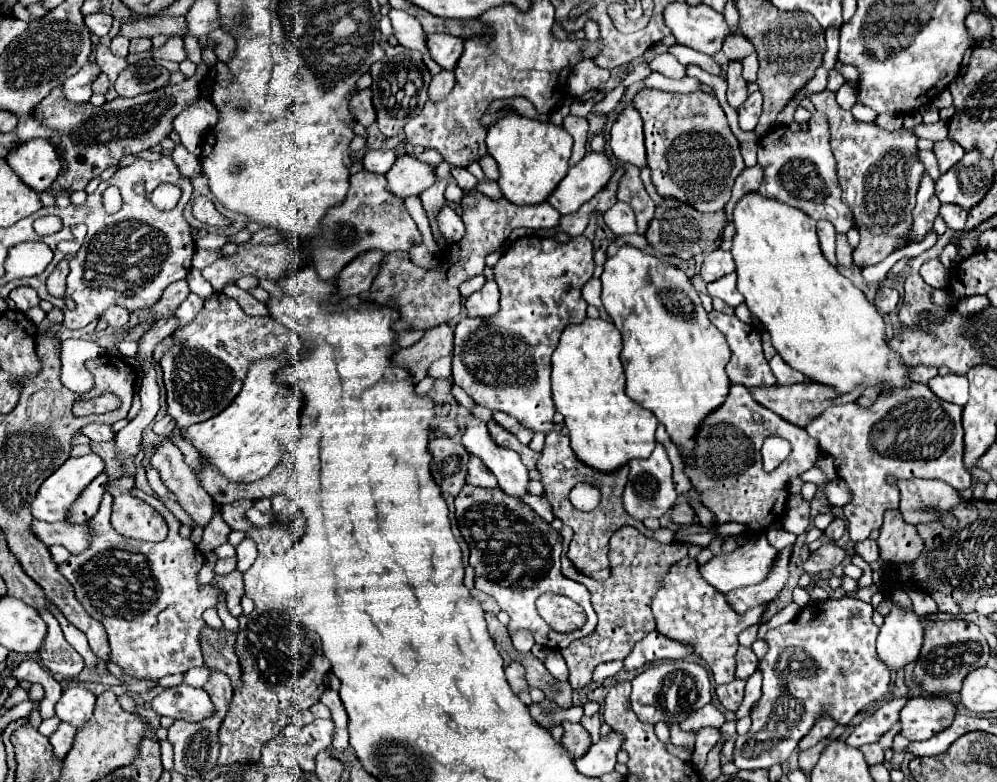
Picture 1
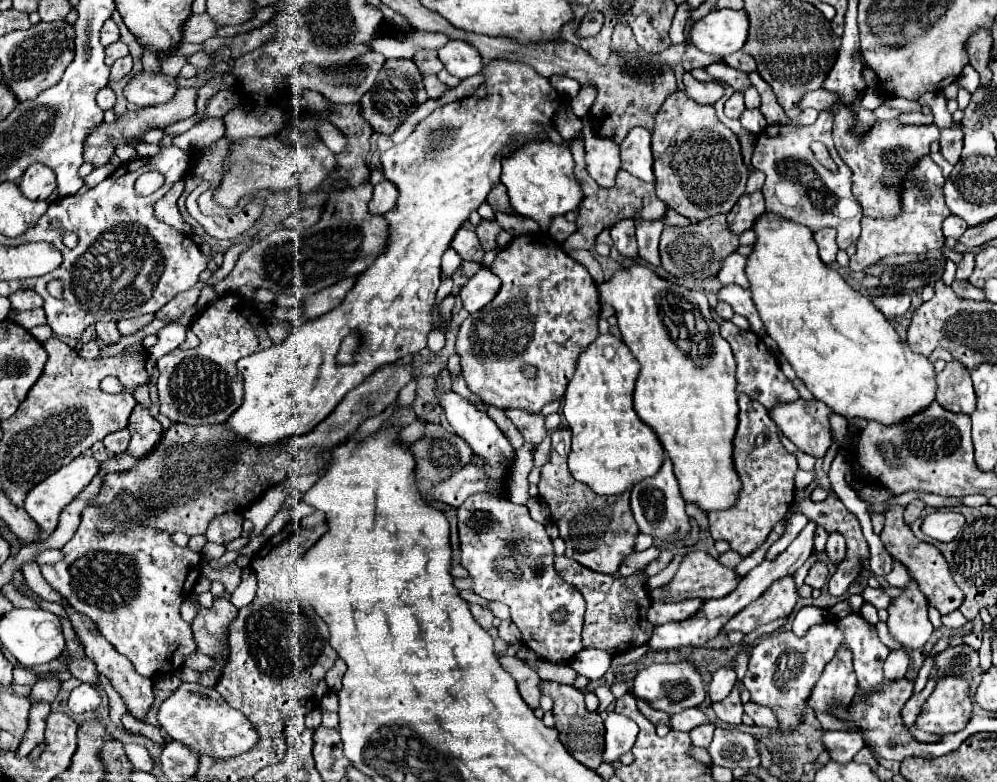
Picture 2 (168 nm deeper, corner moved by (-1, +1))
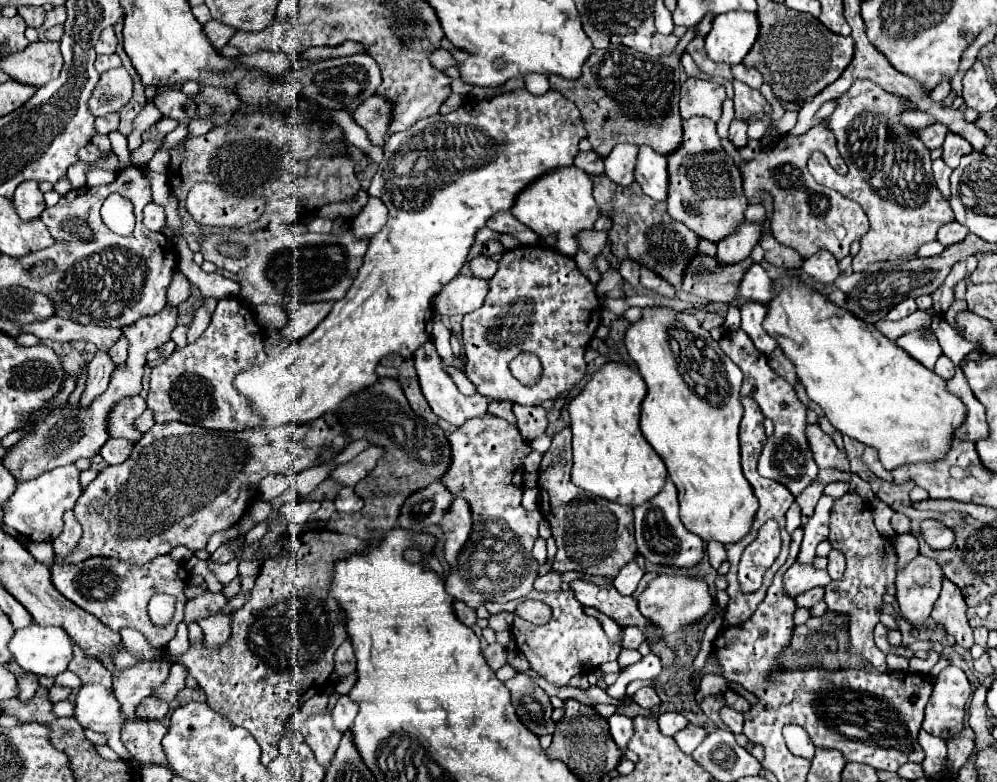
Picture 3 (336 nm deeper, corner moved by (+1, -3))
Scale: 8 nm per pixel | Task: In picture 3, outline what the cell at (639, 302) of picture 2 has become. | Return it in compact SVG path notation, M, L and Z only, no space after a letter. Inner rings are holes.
M643 308L643 318L631 324L625 334L625 346L649 390L641 408L641 430L653 450L663 458L669 478L679 490L681 522L705 542L739 542L751 530L759 508L751 484L741 472L737 432L743 416L743 406L739 402L743 374L727 356L723 356L719 344L701 328L693 314L671 308Z

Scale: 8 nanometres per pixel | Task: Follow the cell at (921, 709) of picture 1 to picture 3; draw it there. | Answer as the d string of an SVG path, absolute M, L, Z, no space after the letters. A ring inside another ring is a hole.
M947 666L941 670L925 708L923 730L943 740L957 736L963 730L965 704L971 694L973 688L961 668Z

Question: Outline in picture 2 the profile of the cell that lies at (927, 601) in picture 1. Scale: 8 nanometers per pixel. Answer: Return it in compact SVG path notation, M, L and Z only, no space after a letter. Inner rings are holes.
M955 610L953 614L941 616L941 622L943 622L943 626L947 626L947 628L953 628L953 630L957 630L957 628L963 628L963 626L967 624L965 616L963 616L959 610Z

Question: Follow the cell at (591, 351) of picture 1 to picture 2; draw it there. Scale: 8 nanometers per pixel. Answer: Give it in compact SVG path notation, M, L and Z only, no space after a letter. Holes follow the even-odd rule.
M599 334L577 358L577 368L573 378L567 384L567 392L563 396L563 414L573 432L573 444L569 452L569 470L575 480L585 482L597 494L619 494L625 488L631 488L637 480L645 476L653 476L663 458L665 450L647 424L633 410L633 388L639 376L639 362L631 356L625 342L613 334Z

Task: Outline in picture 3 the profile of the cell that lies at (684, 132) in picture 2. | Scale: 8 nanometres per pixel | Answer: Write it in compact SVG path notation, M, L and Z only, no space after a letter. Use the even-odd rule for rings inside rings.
M691 118L683 122L683 148L675 156L667 156L671 184L667 196L667 212L673 220L683 222L699 238L709 242L721 242L731 236L743 222L747 210L747 198L743 196L741 172L733 160L723 152L715 122L707 118Z

